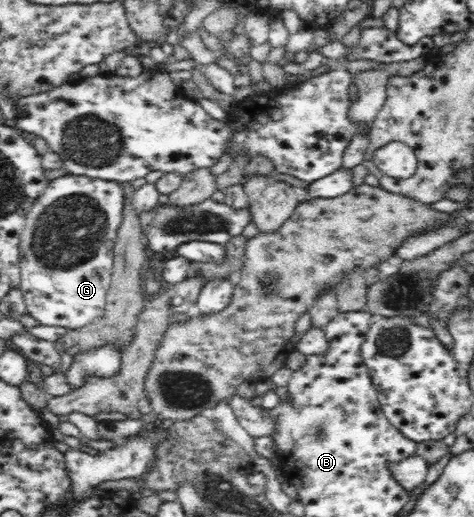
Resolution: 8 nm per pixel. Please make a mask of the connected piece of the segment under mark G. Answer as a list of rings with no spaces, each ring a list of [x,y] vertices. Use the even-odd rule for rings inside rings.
[[[67,174],[62,177],[49,181],[48,186],[42,191],[32,208],[29,208],[26,216],[25,229],[20,232],[21,239],[19,249],[21,252],[21,277],[19,281],[19,290],[23,294],[26,304],[27,314],[34,320],[38,321],[41,326],[60,326],[74,330],[80,327],[90,325],[98,316],[101,316],[107,304],[107,295],[112,283],[113,264],[115,262],[115,254],[113,251],[116,244],[118,228],[122,222],[122,210],[124,210],[124,188],[123,184],[116,181],[100,180],[98,178],[90,178],[84,175]]]

